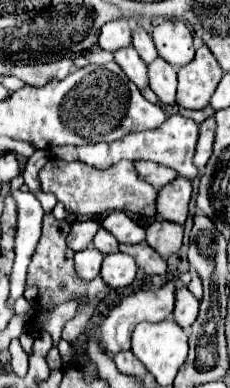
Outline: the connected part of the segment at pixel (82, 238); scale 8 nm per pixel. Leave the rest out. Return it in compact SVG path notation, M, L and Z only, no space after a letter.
M92 218L92 220L74 222L74 224L72 224L72 230L70 230L68 238L66 238L68 246L70 246L74 252L86 250L86 248L92 244L94 234L98 232L98 228L100 228L100 222L94 220L94 218Z

